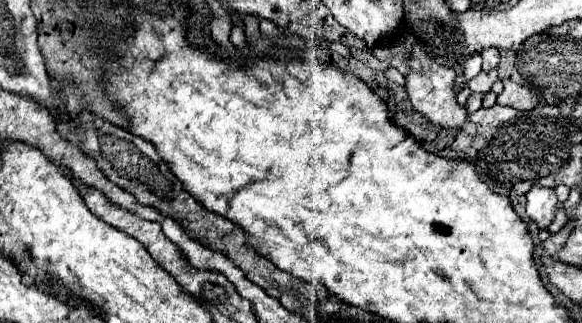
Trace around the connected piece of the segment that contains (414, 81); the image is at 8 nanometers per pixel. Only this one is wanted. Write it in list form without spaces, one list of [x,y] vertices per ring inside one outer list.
[[[414,45],[412,49],[412,55],[420,61],[422,65],[422,71],[410,71],[410,75],[406,77],[406,91],[408,91],[408,97],[414,105],[416,111],[420,111],[426,119],[430,119],[432,123],[444,127],[444,129],[454,129],[454,131],[466,131],[470,135],[474,135],[474,127],[472,125],[466,125],[468,123],[468,113],[466,113],[466,107],[458,103],[456,99],[456,93],[454,93],[454,69],[450,67],[442,67],[438,65],[434,59],[430,59],[424,49],[420,45]]]

